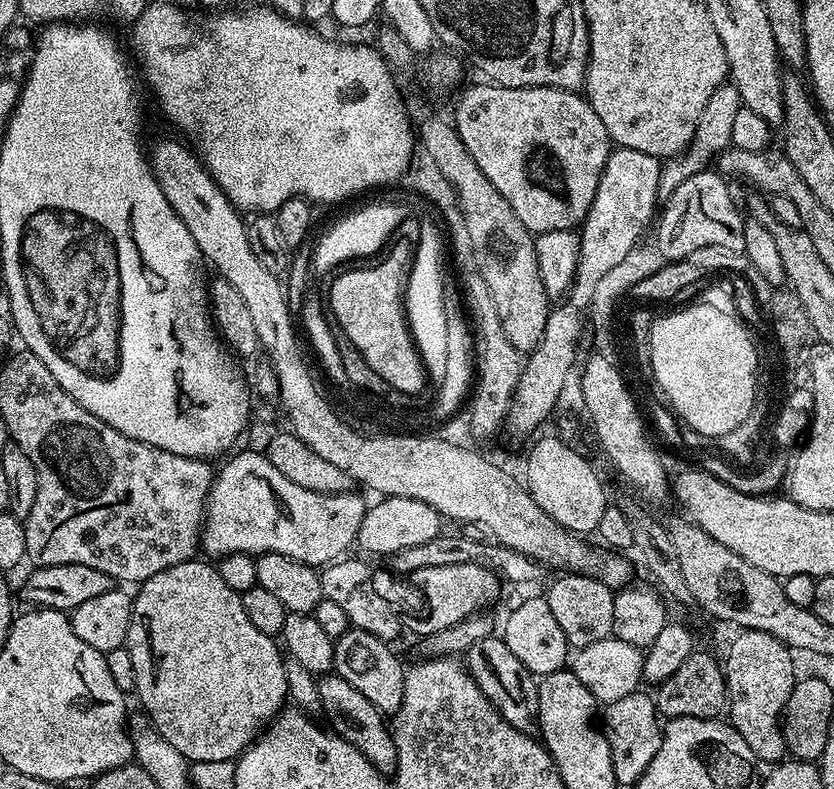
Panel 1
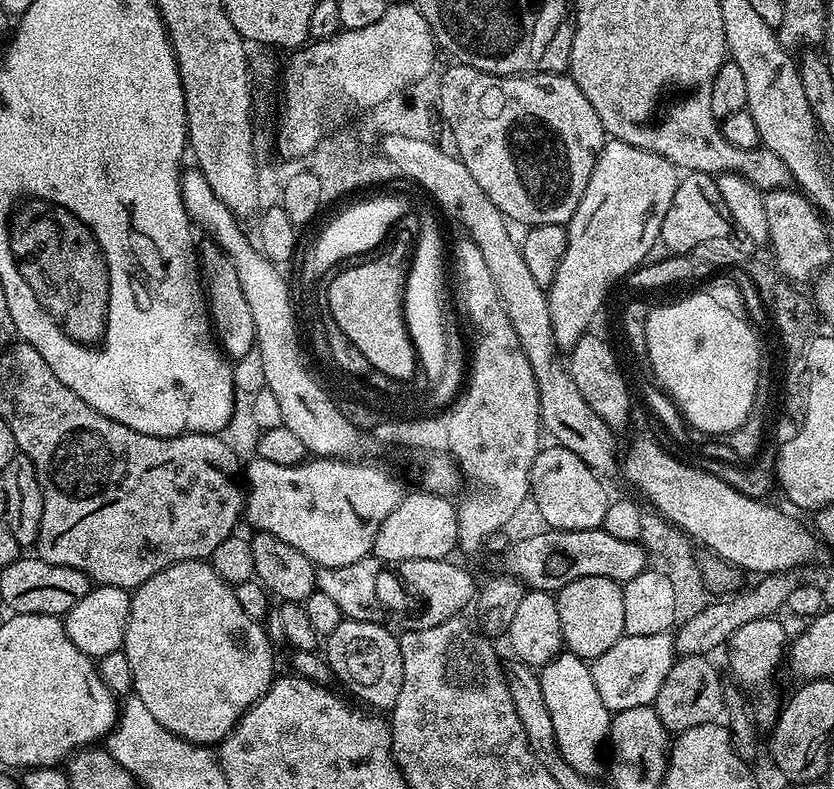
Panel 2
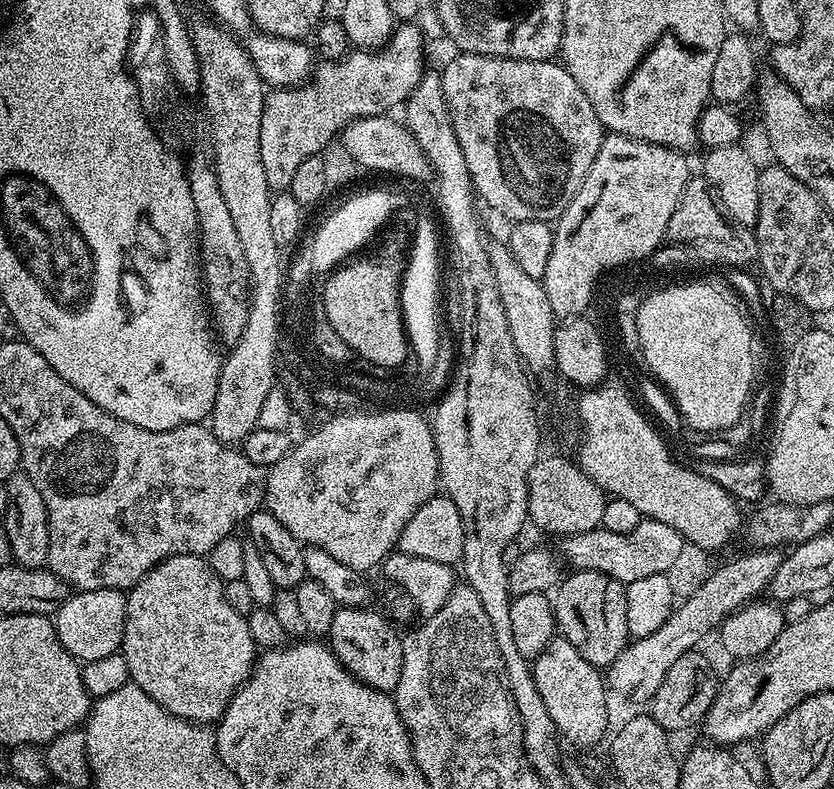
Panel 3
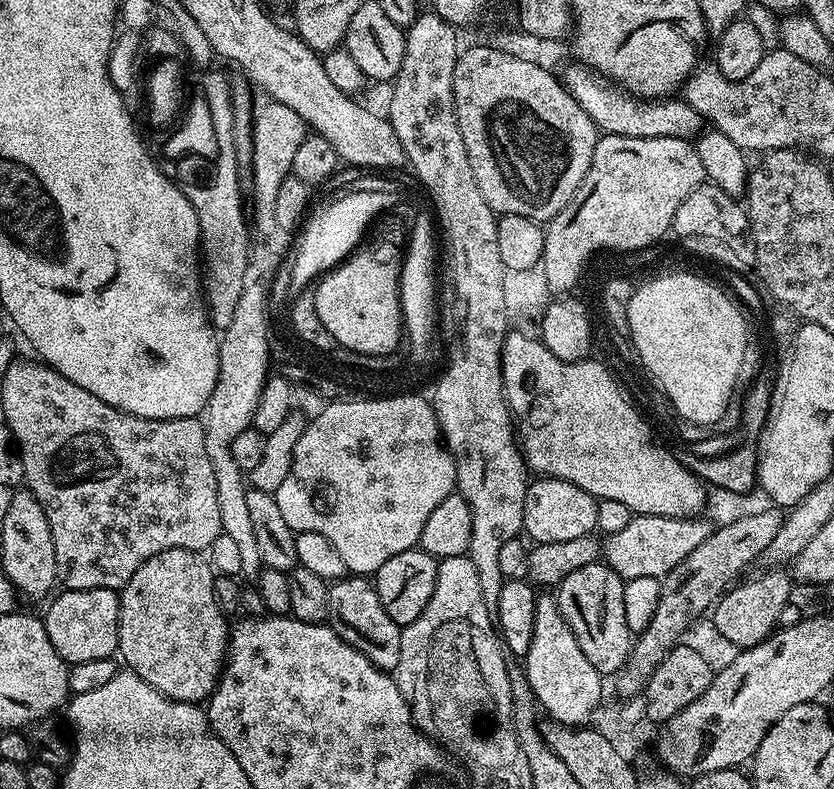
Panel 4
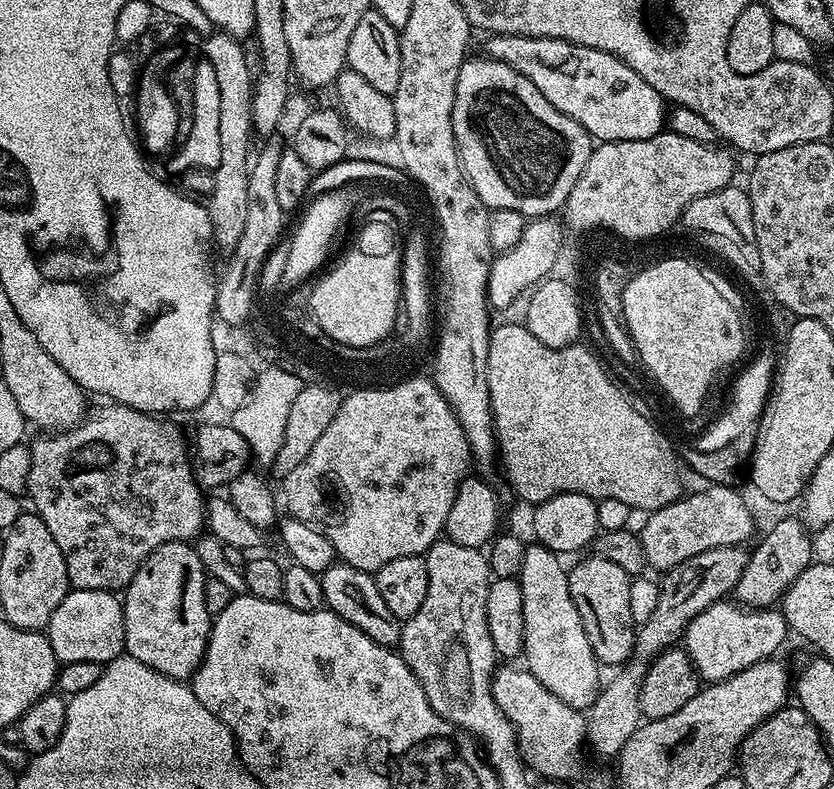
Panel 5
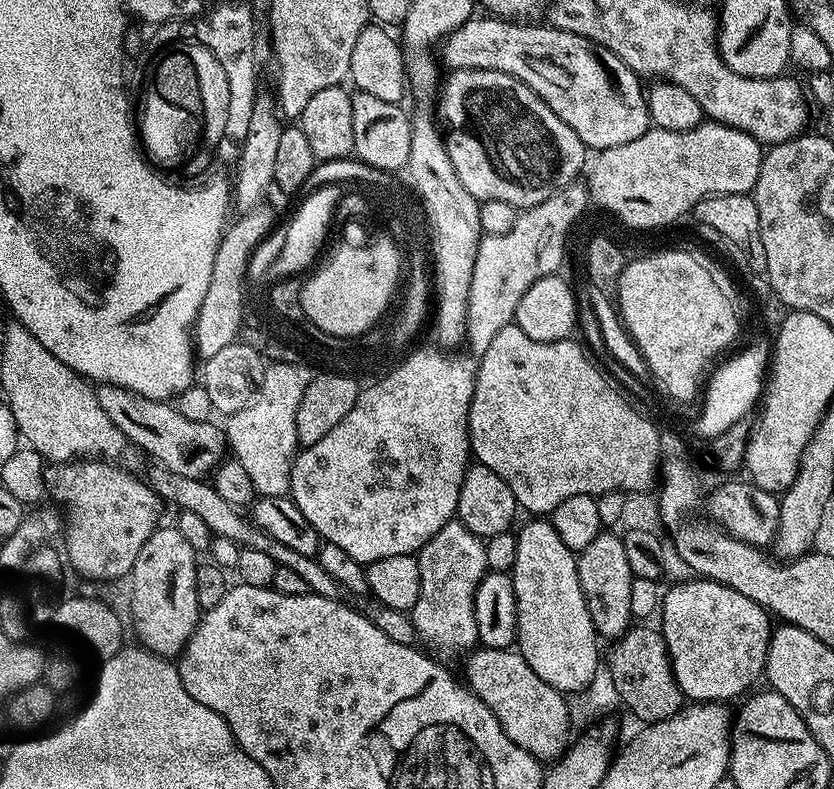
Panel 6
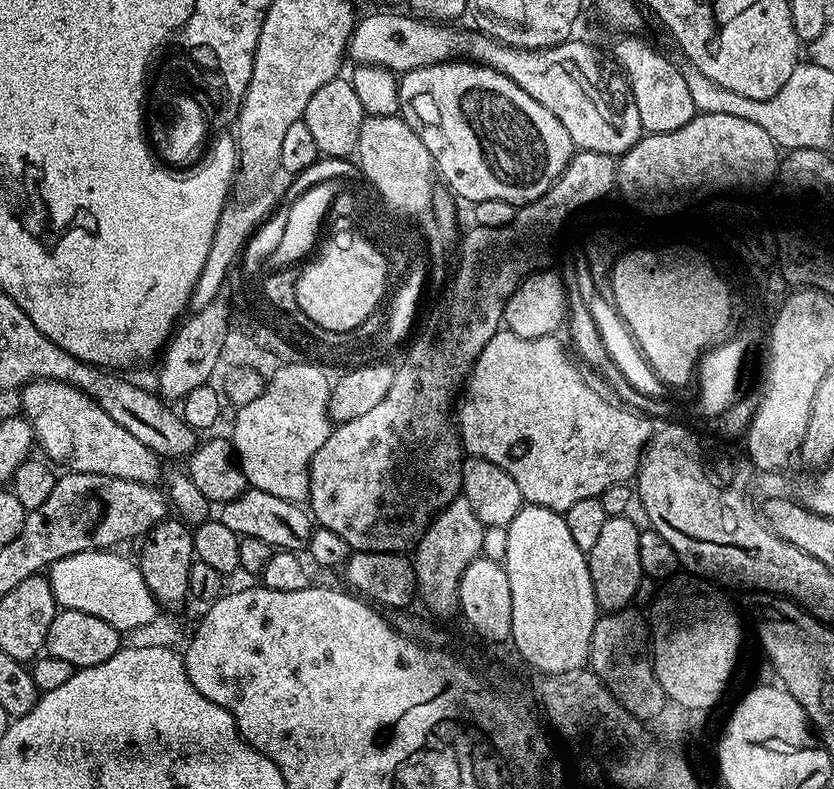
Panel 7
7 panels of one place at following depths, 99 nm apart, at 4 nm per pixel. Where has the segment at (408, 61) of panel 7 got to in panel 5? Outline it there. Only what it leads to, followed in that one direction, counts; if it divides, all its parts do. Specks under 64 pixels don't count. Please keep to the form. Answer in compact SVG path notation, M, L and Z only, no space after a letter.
M489 35L487 55L494 60L501 60L518 70L538 90L542 90L542 98L554 106L554 110L562 110L574 122L578 122L593 141L607 142L609 140L645 140L654 138L666 128L666 101L654 87L646 82L634 70L619 60L612 53L603 52L600 49L592 49L590 46L575 45L574 42L559 40L558 38L530 38L529 36L497 36Z

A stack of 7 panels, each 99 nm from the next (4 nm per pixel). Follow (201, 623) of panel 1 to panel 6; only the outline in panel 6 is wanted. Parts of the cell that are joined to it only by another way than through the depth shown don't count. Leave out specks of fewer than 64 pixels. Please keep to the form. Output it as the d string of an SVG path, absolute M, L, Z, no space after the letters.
M176 526L164 527L157 527L156 532L146 538L146 546L138 550L138 558L130 573L132 616L136 619L136 632L143 647L162 657L176 658L188 645L202 615L198 594L194 594L198 553Z

